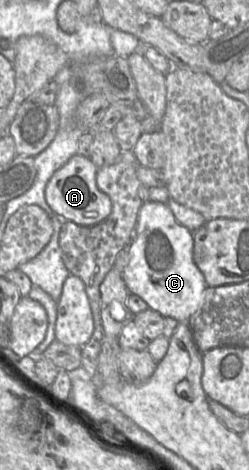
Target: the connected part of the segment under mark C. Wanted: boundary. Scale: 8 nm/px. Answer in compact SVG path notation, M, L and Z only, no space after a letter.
M144 201L128 244L129 262L122 272L128 291L141 297L148 308L163 317L188 323L207 288L203 274L194 263L193 246L193 232L177 222L166 203Z

